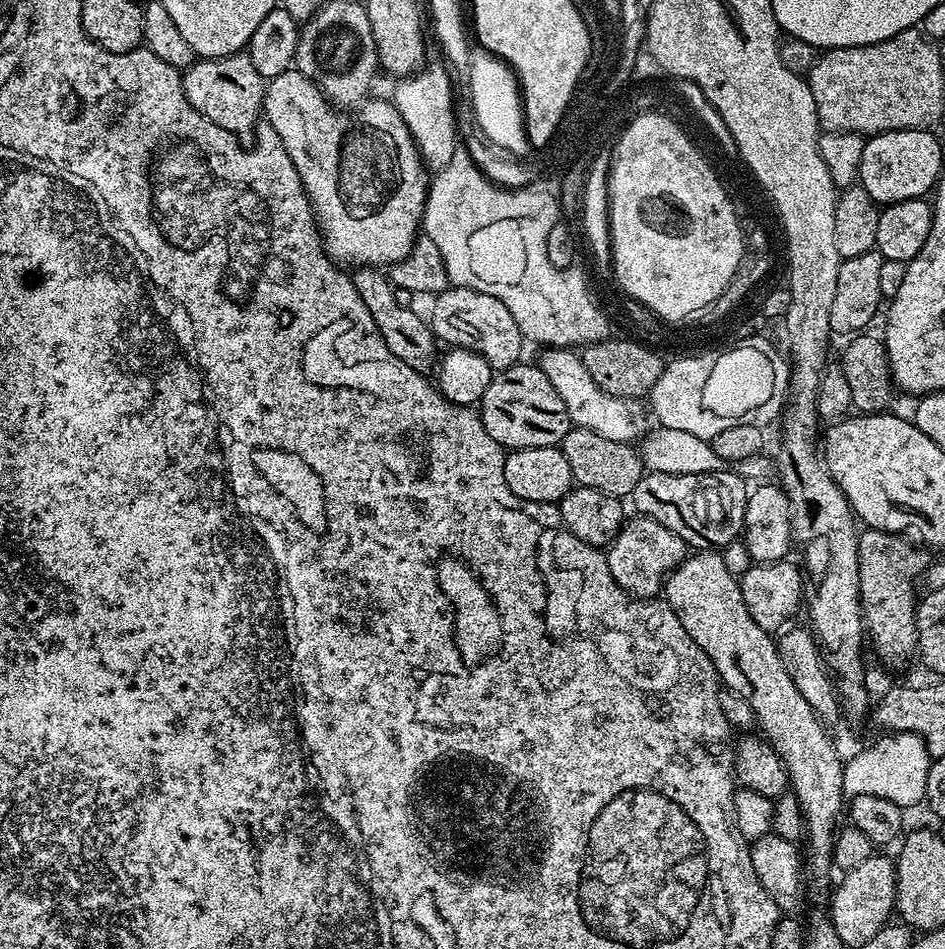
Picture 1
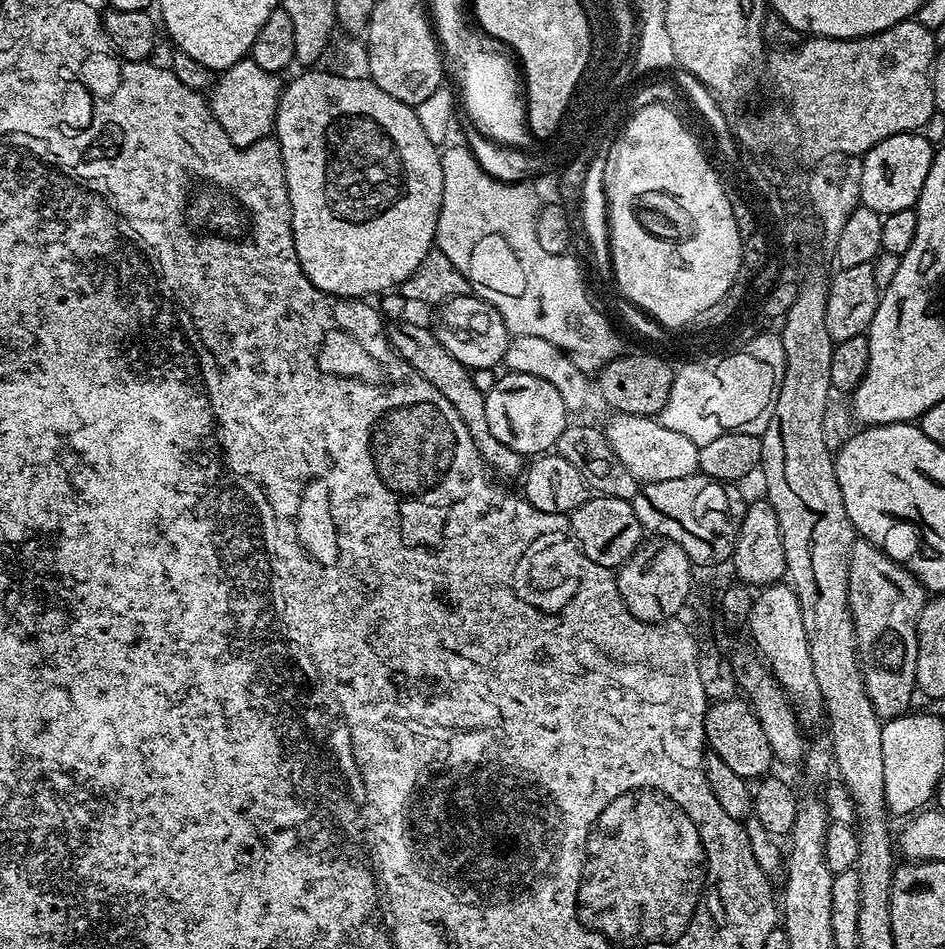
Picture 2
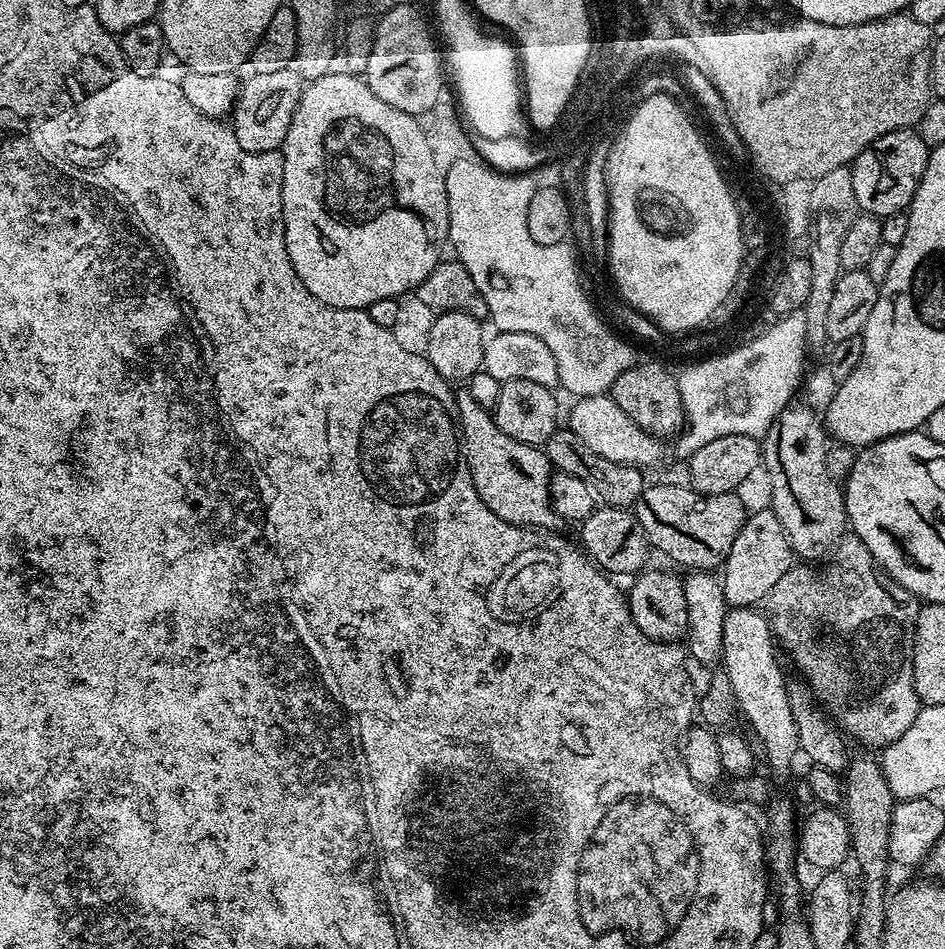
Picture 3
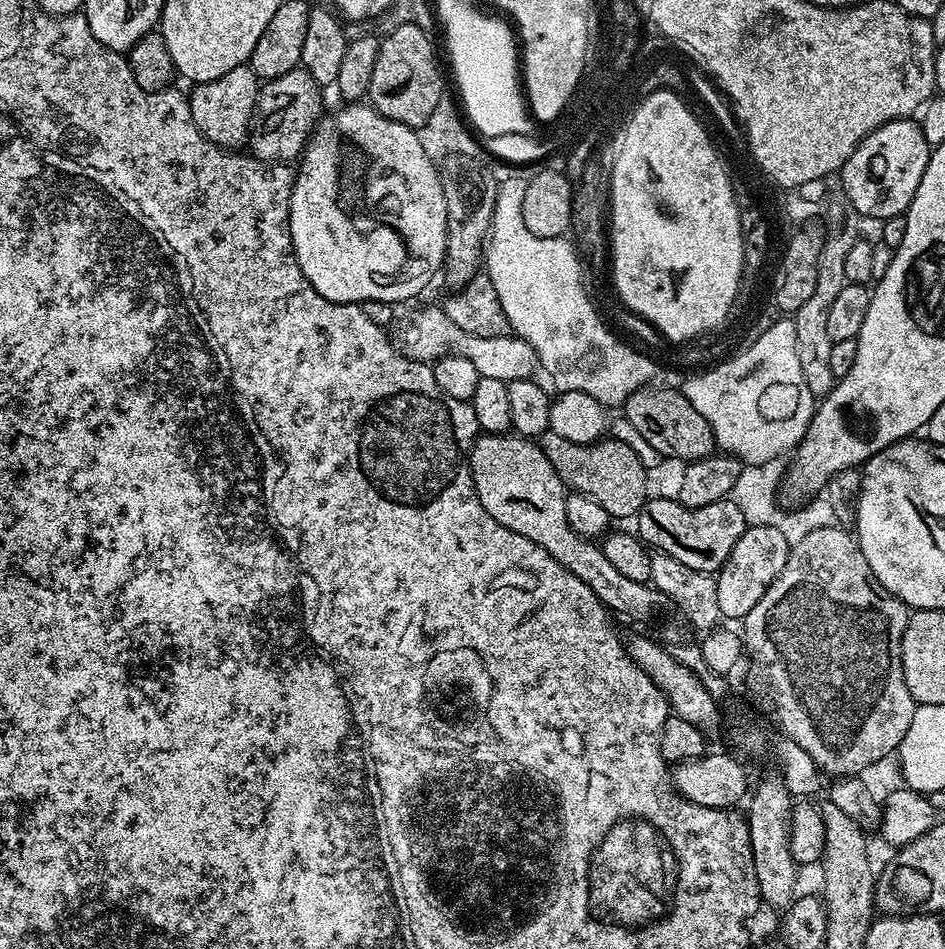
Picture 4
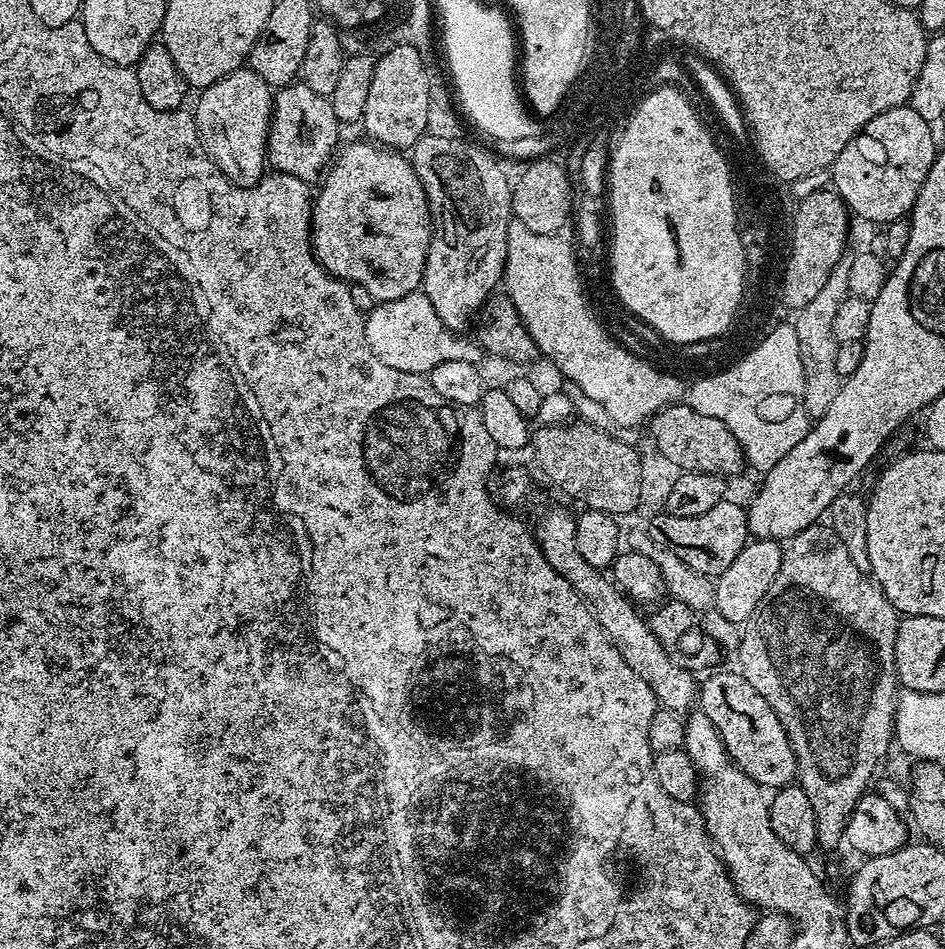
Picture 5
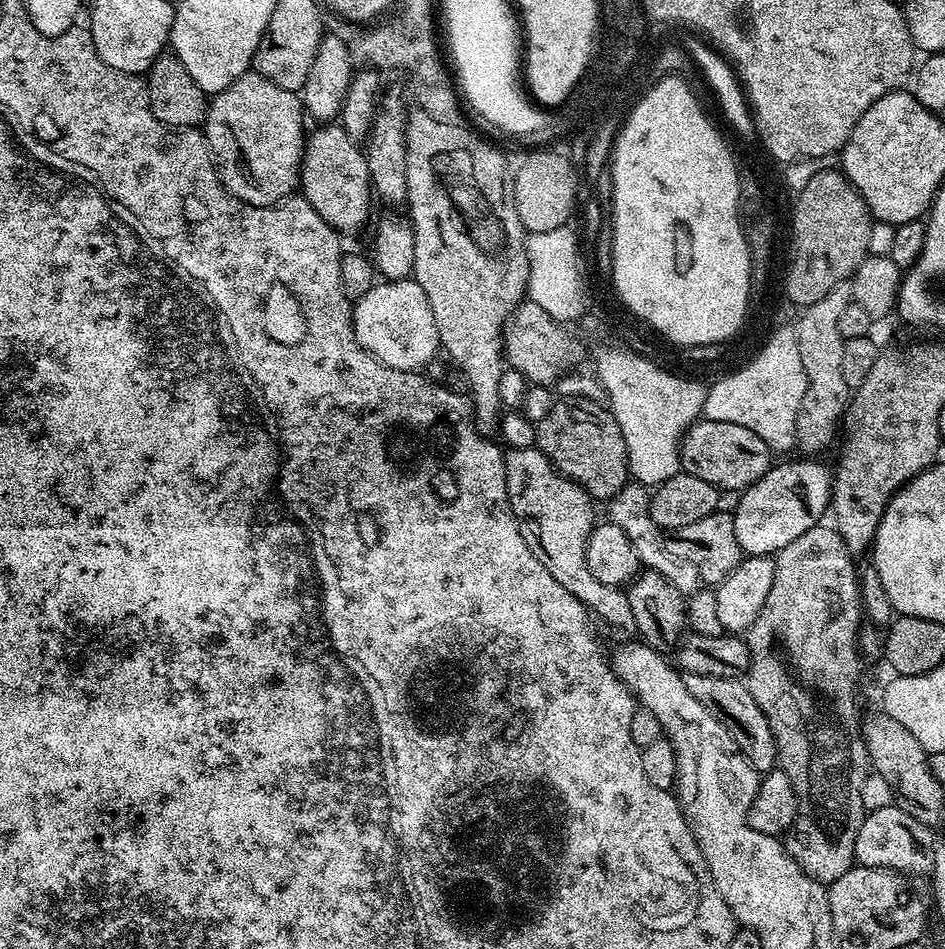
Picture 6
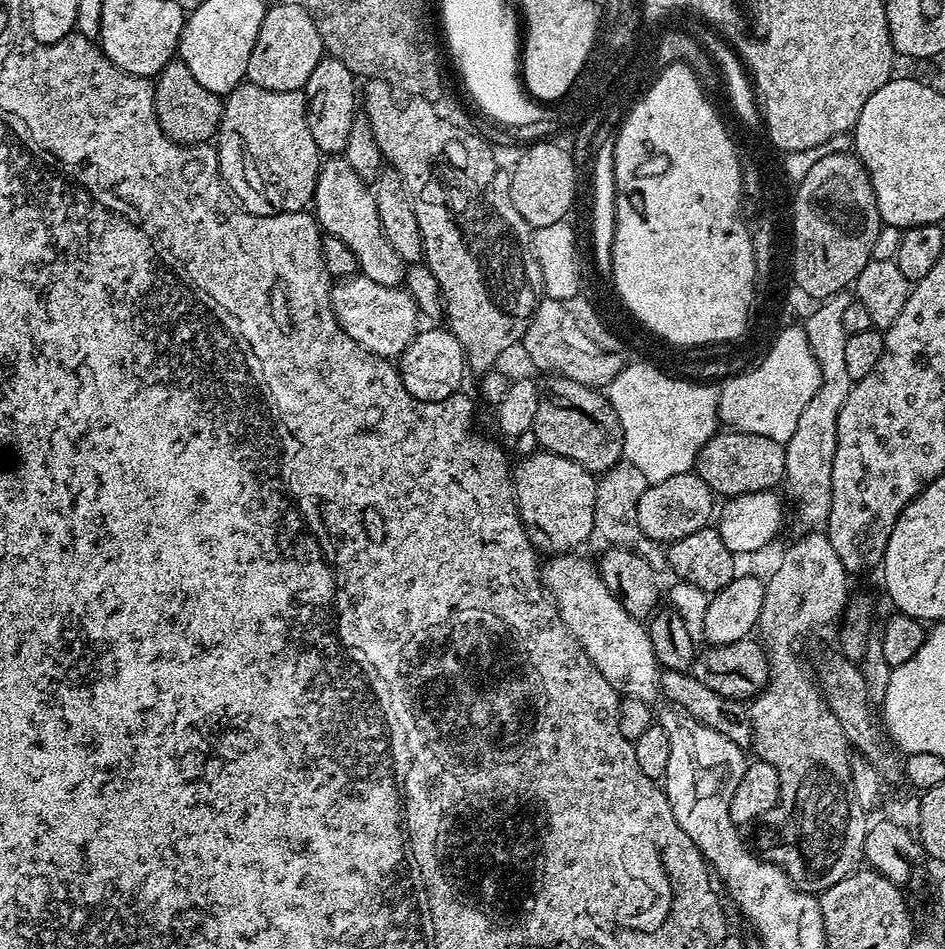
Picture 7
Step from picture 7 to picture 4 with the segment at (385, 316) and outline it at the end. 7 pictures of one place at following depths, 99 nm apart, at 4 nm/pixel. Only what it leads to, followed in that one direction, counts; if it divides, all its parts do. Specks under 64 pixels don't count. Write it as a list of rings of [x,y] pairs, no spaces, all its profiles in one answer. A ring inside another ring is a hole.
[[[443,307],[424,308],[416,316],[416,336],[420,339],[419,355],[424,358],[439,358],[445,354],[452,354],[470,358],[474,362],[474,370],[478,370],[480,376],[486,378],[498,378],[499,380],[530,380],[541,371],[540,359],[521,336],[505,334],[494,338],[478,338],[474,334],[466,334],[450,318],[446,318]]]

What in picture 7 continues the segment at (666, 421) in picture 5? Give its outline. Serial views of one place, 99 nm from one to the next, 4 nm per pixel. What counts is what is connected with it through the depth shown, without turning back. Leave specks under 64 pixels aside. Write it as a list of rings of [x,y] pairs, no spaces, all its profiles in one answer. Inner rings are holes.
[[[720,430],[702,446],[696,459],[695,473],[701,476],[720,498],[741,496],[747,492],[767,492],[785,479],[786,454],[784,445],[774,438],[762,438],[762,434],[750,434],[735,430]]]

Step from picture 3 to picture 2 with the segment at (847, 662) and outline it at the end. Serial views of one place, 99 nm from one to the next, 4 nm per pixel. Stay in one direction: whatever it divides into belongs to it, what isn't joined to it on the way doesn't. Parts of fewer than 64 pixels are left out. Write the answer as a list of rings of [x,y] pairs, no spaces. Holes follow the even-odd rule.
[[[858,538],[852,543],[848,555],[848,605],[856,631],[856,653],[864,675],[866,694],[881,718],[903,716],[912,704],[912,695],[917,695],[916,663],[918,662],[918,634],[916,621],[926,603],[926,589],[910,570],[884,553],[884,549],[868,540]]]

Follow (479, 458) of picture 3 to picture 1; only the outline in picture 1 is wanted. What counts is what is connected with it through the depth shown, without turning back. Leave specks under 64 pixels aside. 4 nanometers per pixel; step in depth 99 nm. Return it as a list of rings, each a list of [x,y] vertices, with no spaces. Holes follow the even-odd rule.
[[[360,266],[351,273],[351,277],[354,286],[362,294],[362,302],[366,302],[366,310],[370,310],[370,318],[374,318],[374,326],[378,326],[378,334],[382,334],[382,342],[386,342],[390,354],[394,354],[394,358],[402,358],[406,366],[417,370],[428,367],[431,369],[438,347],[438,341],[432,334],[431,323],[425,317],[423,320],[416,313],[415,307],[398,306],[394,299],[395,287],[390,283],[389,277],[380,272],[383,271],[376,266]]]

